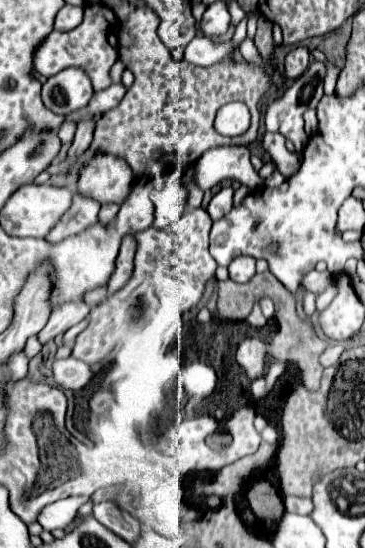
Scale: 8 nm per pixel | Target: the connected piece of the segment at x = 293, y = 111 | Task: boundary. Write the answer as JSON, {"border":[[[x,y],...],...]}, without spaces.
{"border":[[[314,62],[308,66],[308,70],[292,82],[290,88],[286,88],[282,92],[280,98],[276,98],[274,102],[268,104],[266,108],[266,114],[264,114],[264,124],[266,124],[266,130],[270,128],[272,132],[280,132],[284,138],[288,138],[294,146],[296,146],[296,154],[302,152],[302,148],[306,146],[306,132],[304,132],[304,120],[302,120],[302,114],[308,110],[308,108],[316,108],[316,104],[320,102],[324,90],[322,90],[322,82],[324,82],[324,64],[322,62]]]}

